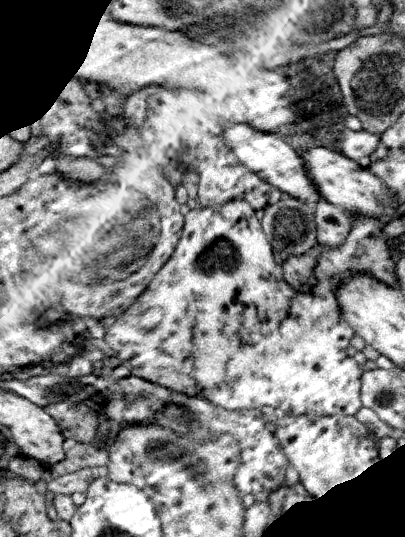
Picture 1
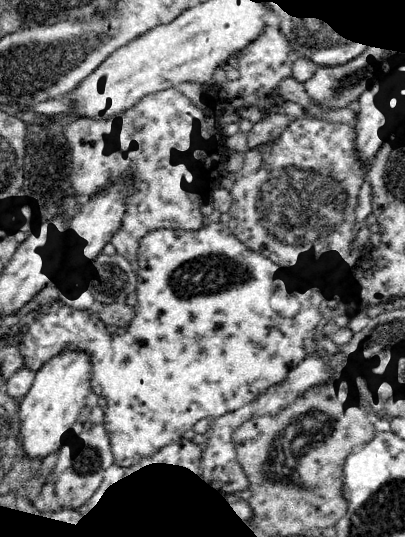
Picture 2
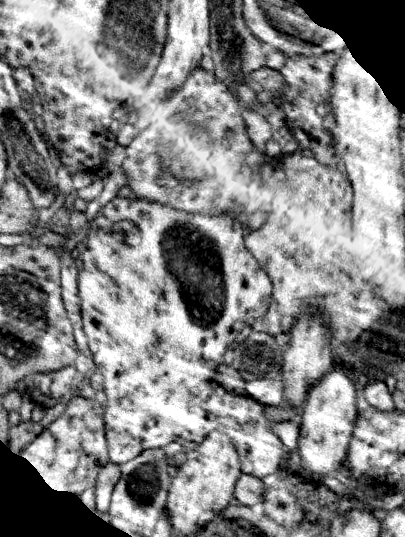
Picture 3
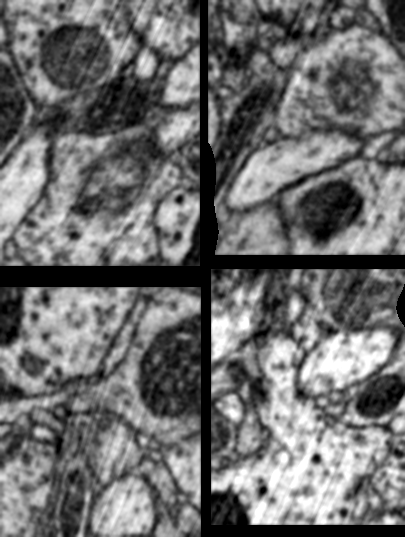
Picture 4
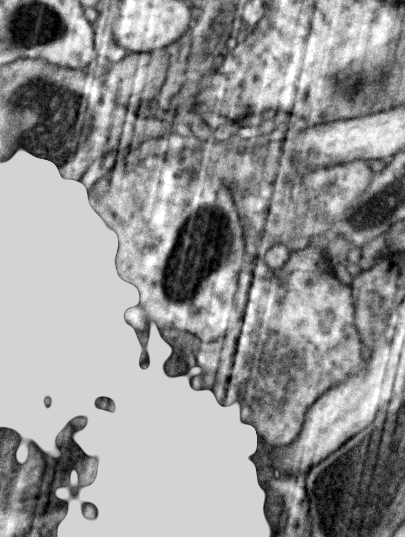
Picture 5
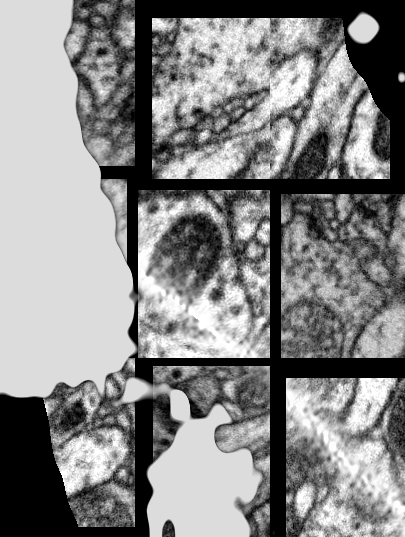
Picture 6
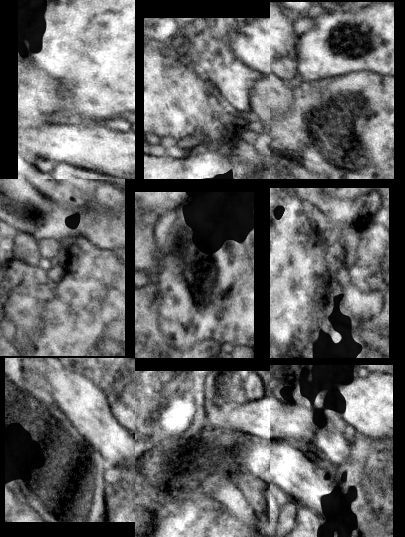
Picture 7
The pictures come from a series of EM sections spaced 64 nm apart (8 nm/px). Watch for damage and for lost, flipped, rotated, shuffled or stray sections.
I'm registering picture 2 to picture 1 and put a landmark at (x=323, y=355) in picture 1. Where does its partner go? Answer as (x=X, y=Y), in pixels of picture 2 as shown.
(x=132, y=396)

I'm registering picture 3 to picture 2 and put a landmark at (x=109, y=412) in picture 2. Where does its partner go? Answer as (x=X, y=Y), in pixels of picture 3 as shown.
(x=163, y=440)

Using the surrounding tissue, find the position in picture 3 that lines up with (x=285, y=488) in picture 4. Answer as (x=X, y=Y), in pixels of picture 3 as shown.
(x=175, y=370)

